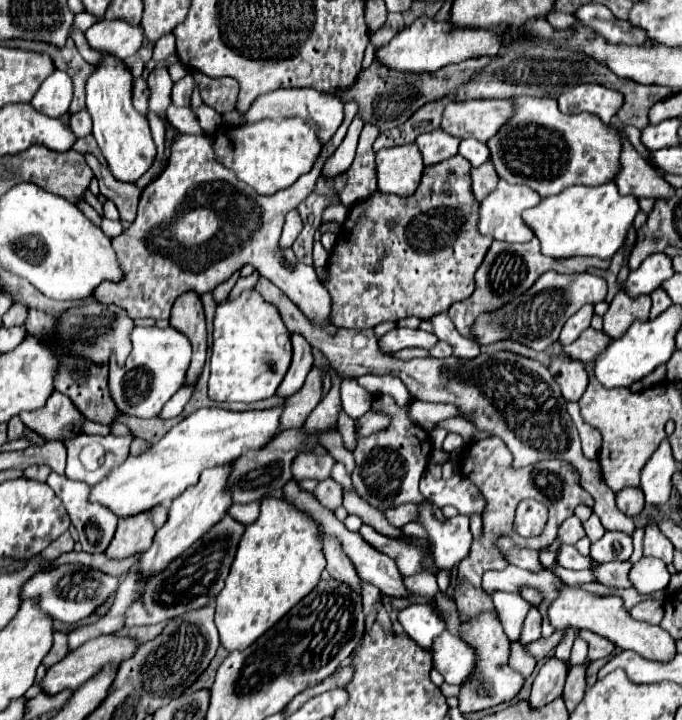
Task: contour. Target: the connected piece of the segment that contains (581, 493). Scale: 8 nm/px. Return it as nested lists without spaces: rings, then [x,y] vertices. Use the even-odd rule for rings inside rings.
[[[490,437],[490,439],[482,439],[482,441],[476,441],[466,459],[462,461],[462,473],[480,489],[480,493],[484,495],[486,499],[486,511],[482,513],[482,537],[480,539],[474,539],[472,541],[472,549],[470,549],[470,555],[466,559],[462,559],[462,563],[456,567],[456,571],[466,577],[474,587],[480,587],[480,581],[482,581],[482,575],[490,569],[504,569],[508,567],[506,559],[502,559],[502,555],[494,549],[494,541],[502,535],[508,535],[512,537],[520,547],[526,547],[526,549],[536,549],[536,551],[542,551],[546,547],[550,547],[556,539],[556,535],[550,535],[550,531],[544,531],[542,535],[538,537],[532,537],[532,539],[524,539],[520,537],[514,527],[512,527],[512,521],[514,521],[514,513],[516,513],[516,507],[522,499],[536,499],[540,503],[544,503],[548,509],[550,509],[550,515],[548,515],[548,523],[546,527],[552,527],[552,529],[558,529],[558,525],[568,519],[574,509],[578,505],[588,505],[588,507],[594,507],[594,499],[590,493],[586,493],[580,485],[578,485],[578,473],[566,463],[566,461],[542,461],[542,463],[532,463],[532,465],[526,465],[526,467],[512,467],[512,455],[508,451],[508,447],[502,443],[502,439],[498,437]]]

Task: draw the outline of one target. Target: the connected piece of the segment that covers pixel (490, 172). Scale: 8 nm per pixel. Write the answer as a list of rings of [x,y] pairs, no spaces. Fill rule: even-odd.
[[[490,161],[472,169],[470,175],[472,175],[472,193],[474,193],[476,201],[482,201],[496,187],[496,183],[500,181],[496,171],[494,171],[494,165]]]

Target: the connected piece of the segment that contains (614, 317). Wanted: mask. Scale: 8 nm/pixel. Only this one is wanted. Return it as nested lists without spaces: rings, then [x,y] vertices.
[[[620,291],[612,299],[606,315],[602,317],[604,319],[604,333],[610,339],[622,337],[626,333],[626,329],[630,327],[630,323],[634,323],[634,321],[646,321],[648,319],[650,305],[652,305],[652,301],[650,301],[648,295],[632,299],[624,291]]]

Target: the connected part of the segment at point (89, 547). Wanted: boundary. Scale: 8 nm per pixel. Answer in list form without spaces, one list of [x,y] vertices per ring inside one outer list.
[[[50,473],[48,481],[50,489],[54,489],[54,493],[62,499],[70,519],[72,519],[72,525],[76,527],[78,535],[80,535],[80,543],[82,543],[82,551],[86,553],[104,553],[106,547],[110,545],[110,539],[114,537],[114,531],[116,531],[116,521],[118,517],[108,511],[106,507],[102,507],[100,503],[94,503],[90,505],[88,501],[88,493],[90,493],[90,487],[82,481],[72,481],[72,479],[66,479],[64,475],[56,475],[56,473]]]

